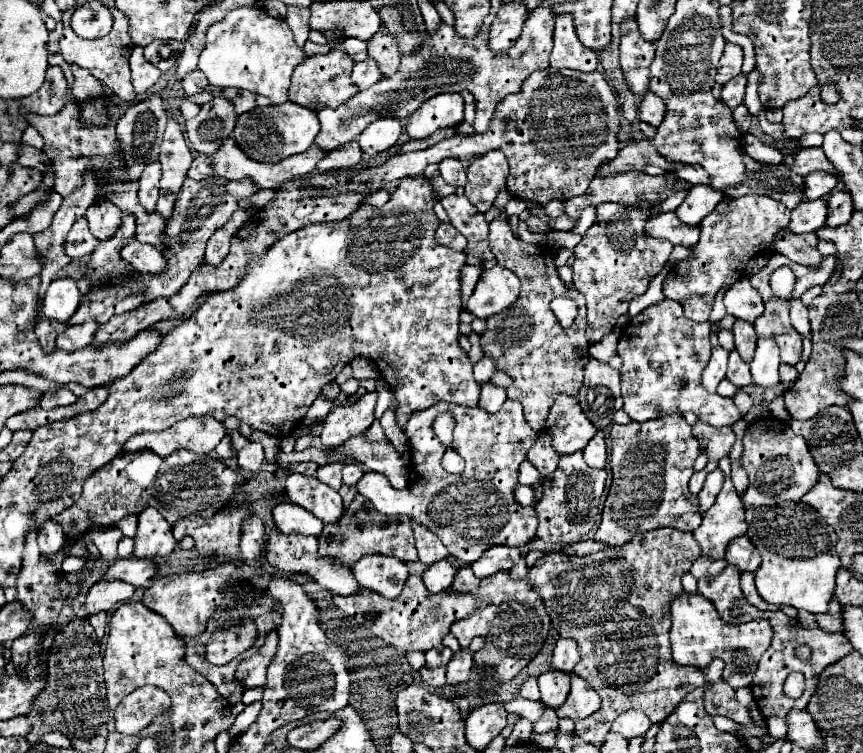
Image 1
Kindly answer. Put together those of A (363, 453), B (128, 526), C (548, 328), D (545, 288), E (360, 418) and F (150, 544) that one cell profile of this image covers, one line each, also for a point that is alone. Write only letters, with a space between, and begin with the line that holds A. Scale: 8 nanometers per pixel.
A
B
C D
E
F

